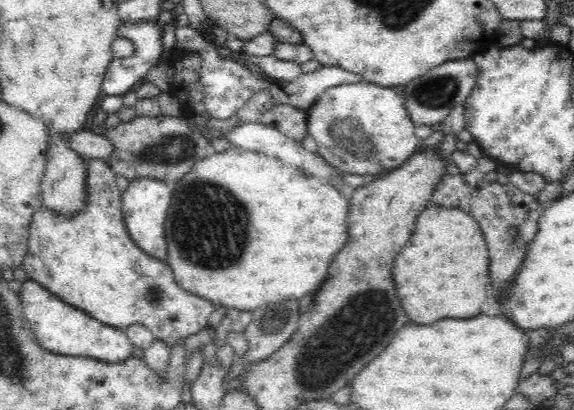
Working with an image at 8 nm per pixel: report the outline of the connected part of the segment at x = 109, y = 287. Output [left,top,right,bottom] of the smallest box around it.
[21,159,214,347]

